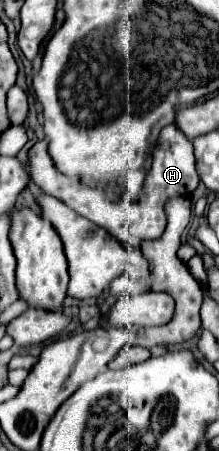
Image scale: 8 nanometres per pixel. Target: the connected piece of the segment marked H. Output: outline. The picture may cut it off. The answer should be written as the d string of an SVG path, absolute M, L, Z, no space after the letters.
M166 125L160 131L158 143L152 151L152 167L144 179L142 195L136 203L129 200L127 192L123 192L118 201L110 201L98 189L90 187L82 179L70 179L68 175L56 171L56 165L52 163L52 157L48 155L46 139L36 141L32 145L32 149L28 151L28 175L30 175L30 181L34 181L34 185L38 185L38 189L42 189L42 193L48 193L48 195L60 199L62 203L72 207L72 211L76 211L78 215L86 217L88 221L96 223L98 227L104 227L120 243L124 243L124 247L140 247L140 243L146 239L158 239L166 229L164 205L172 197L190 197L200 183L200 179L196 175L192 143L186 135L180 133L180 129L176 125Z

